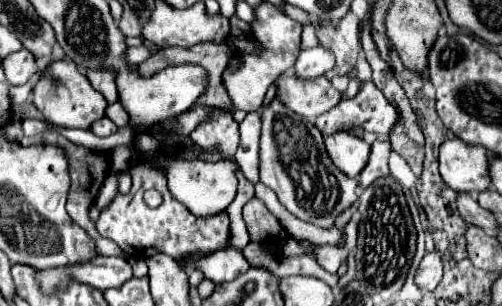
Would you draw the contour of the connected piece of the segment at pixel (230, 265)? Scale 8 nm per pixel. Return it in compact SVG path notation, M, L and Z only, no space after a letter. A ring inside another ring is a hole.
M228 247L210 253L204 261L200 261L198 267L204 271L204 277L212 279L214 283L224 283L234 281L238 275L246 273L250 269L250 263L242 251Z

